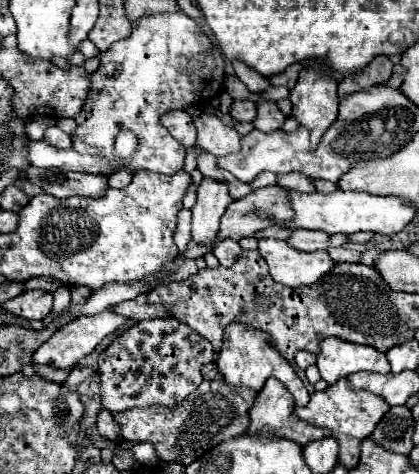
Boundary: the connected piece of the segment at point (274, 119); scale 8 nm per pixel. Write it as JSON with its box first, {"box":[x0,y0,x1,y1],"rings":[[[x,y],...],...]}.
{"box":[253,99,285,133],"rings":[[[265,99],[257,101],[257,117],[255,117],[253,125],[259,131],[265,131],[265,133],[277,131],[277,129],[281,129],[283,121],[285,121],[285,115],[279,111],[275,101],[265,101]]]}

